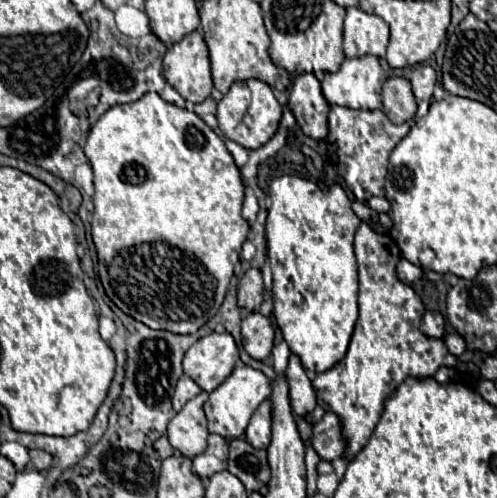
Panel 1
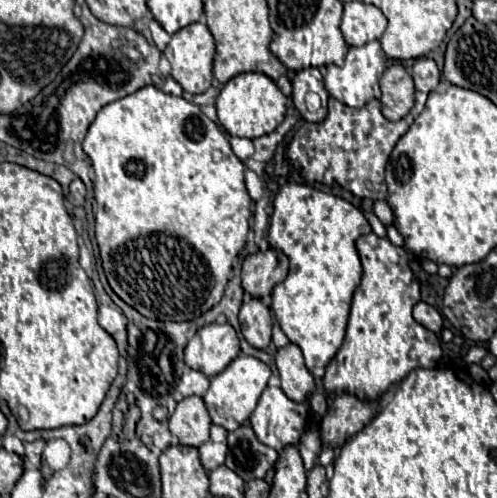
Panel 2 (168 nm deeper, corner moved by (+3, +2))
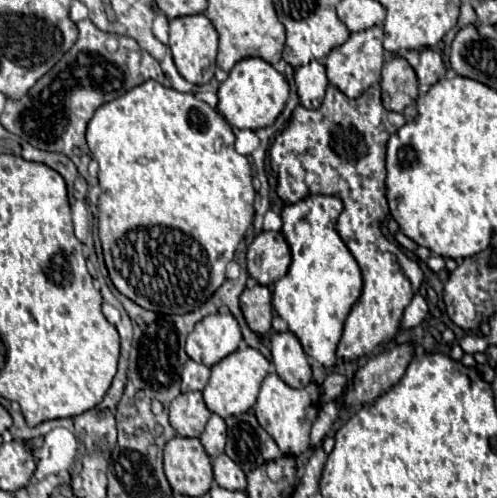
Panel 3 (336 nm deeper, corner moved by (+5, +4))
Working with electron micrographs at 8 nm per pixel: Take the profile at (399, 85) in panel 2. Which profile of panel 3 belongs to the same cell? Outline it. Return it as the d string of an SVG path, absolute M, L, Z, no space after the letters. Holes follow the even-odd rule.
M395 57L383 65L383 107L389 111L403 111L417 99L417 77L407 59Z

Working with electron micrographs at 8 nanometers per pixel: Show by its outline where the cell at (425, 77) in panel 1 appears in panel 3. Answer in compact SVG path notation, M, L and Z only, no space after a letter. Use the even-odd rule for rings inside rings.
M423 49L421 63L417 65L415 73L417 73L417 79L421 85L433 85L445 77L445 63L437 51Z

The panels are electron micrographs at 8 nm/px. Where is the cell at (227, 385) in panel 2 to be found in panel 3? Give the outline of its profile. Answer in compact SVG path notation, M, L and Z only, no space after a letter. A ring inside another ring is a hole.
M239 347L237 351L233 351L231 355L227 355L217 365L211 367L211 377L203 391L207 409L221 417L247 413L255 405L259 387L267 373L269 373L269 361L263 357L261 351L257 351L253 347Z

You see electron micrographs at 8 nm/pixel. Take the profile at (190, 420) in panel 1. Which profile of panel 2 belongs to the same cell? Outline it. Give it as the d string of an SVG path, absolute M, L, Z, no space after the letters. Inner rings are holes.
M191 395L177 403L175 413L169 417L169 431L179 437L181 445L201 447L209 439L211 417L201 397Z

